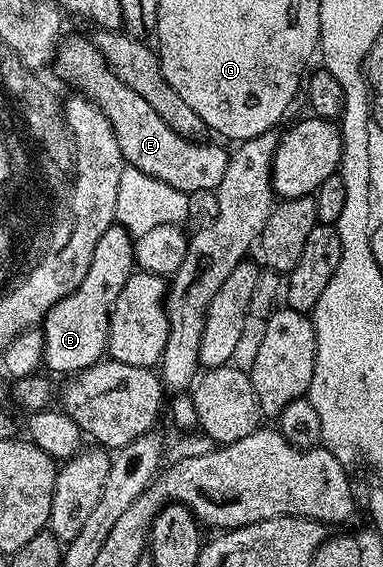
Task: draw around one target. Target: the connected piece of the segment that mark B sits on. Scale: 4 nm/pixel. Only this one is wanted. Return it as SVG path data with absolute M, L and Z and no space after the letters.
M112 224L105 236L97 240L97 248L93 248L93 260L89 264L89 272L85 272L85 280L81 280L65 300L58 302L41 323L43 361L48 371L74 376L107 354L111 309L117 304L121 288L125 288L135 269L133 235L125 227Z

